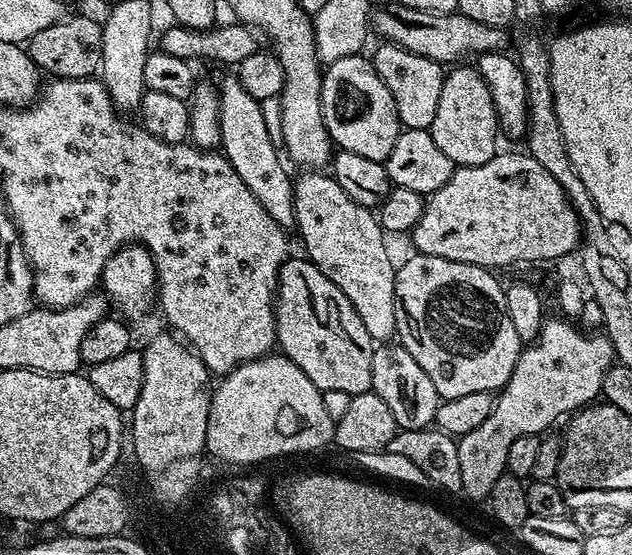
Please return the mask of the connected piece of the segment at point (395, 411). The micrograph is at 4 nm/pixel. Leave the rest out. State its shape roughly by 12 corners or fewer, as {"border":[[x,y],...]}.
{"border":[[404,345],[372,354],[372,391],[399,429],[429,428],[440,403]]}

